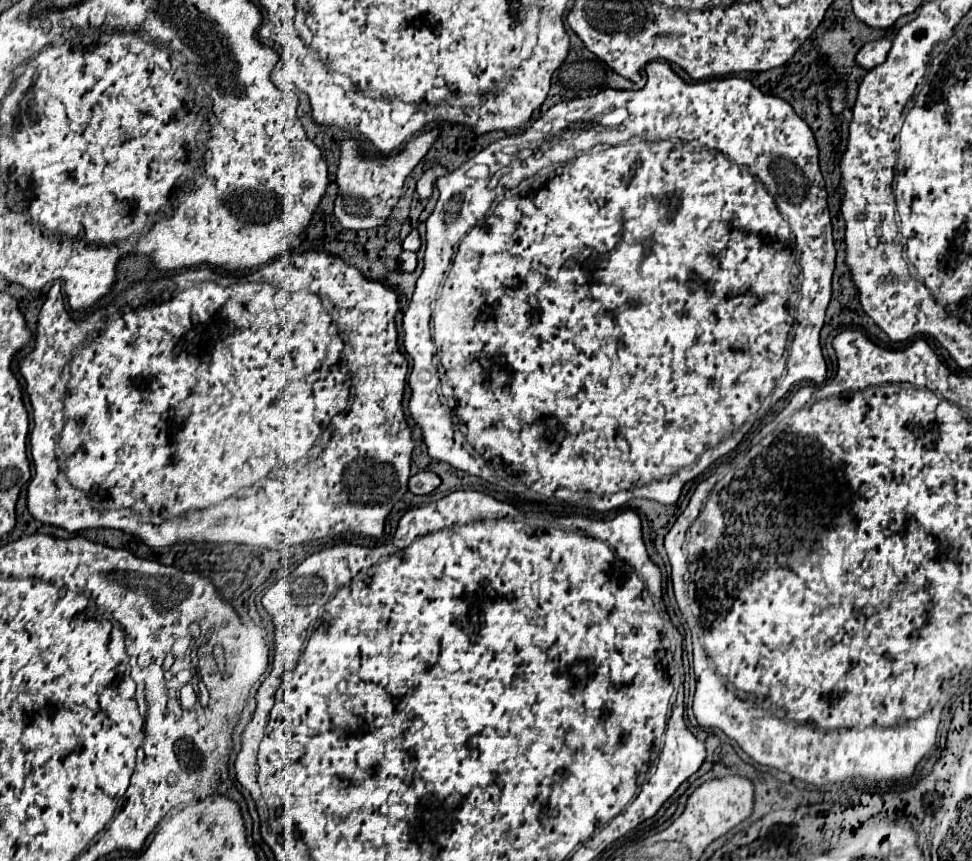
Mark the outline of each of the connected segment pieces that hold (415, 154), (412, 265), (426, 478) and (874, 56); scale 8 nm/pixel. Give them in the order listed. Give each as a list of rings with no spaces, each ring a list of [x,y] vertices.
[[[425,132],[405,144],[399,154],[387,156],[387,160],[361,160],[357,154],[357,142],[345,140],[341,144],[341,162],[337,170],[337,184],[339,184],[339,198],[335,200],[335,216],[345,228],[361,230],[361,228],[375,228],[387,220],[393,206],[401,198],[401,190],[409,172],[419,164],[419,160],[427,154],[431,144],[435,142],[437,132]]]
[[[401,252],[401,256],[399,256],[399,268],[403,272],[413,272],[417,268],[417,254],[415,252]]]
[[[419,472],[409,478],[409,492],[413,494],[429,494],[441,484],[441,478],[435,472]]]
[[[889,40],[869,42],[869,44],[865,44],[865,46],[857,52],[857,58],[855,58],[855,60],[857,60],[857,64],[859,64],[861,68],[871,70],[871,68],[875,68],[877,64],[881,64],[881,62],[885,60],[889,48],[891,48],[891,42],[889,42]]]

